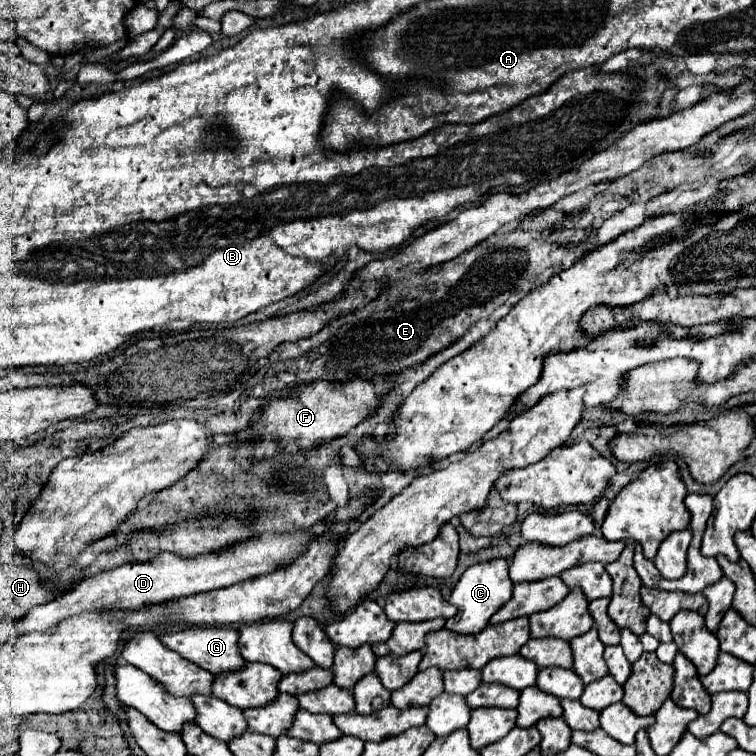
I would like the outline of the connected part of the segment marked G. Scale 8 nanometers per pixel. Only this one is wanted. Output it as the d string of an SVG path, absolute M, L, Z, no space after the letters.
M192 625L186 627L182 631L174 631L174 633L160 633L158 635L160 641L170 647L172 651L178 651L184 659L200 665L202 669L220 675L220 673L228 673L228 671L238 671L246 665L246 661L242 659L240 651L238 651L238 631L232 627L204 627L204 625Z

